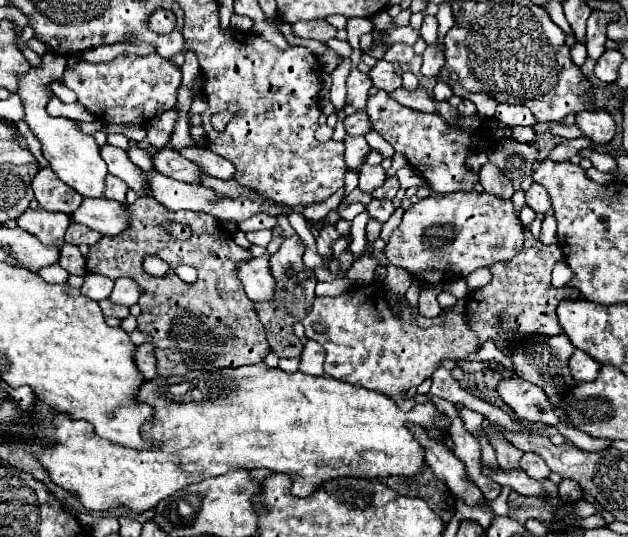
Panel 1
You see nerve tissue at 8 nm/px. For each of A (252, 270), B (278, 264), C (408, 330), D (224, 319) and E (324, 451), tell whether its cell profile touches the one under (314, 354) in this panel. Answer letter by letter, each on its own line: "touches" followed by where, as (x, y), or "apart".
A: apart
B: apart
C: touches (323, 349)
D: apart
E: touches (310, 374)

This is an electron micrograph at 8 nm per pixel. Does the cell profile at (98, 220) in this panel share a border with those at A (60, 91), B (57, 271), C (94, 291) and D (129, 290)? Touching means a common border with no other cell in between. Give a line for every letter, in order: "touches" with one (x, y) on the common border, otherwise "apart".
A: apart
B: apart
C: apart
D: apart

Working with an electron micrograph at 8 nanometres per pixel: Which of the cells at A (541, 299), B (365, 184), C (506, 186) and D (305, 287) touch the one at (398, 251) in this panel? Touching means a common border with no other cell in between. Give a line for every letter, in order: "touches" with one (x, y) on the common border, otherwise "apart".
A: touches (515, 254)
B: apart
C: touches (496, 194)
D: apart

